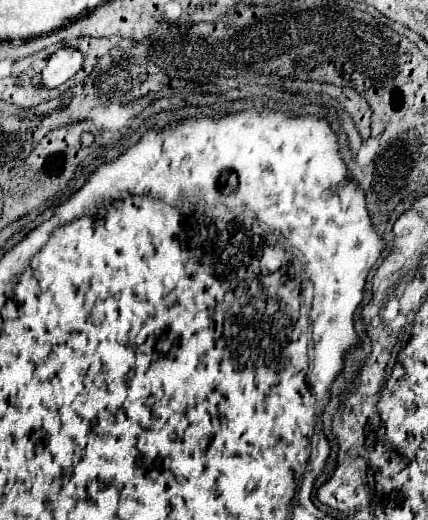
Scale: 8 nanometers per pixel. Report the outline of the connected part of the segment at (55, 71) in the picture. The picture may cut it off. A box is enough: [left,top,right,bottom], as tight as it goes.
[41,47,83,89]

